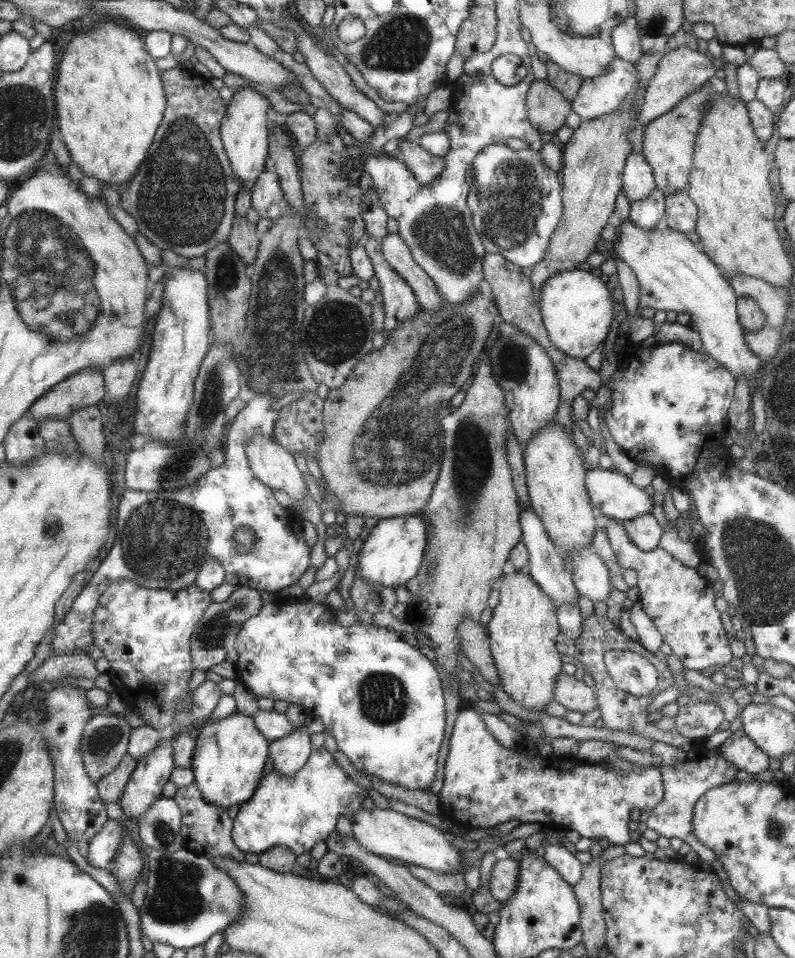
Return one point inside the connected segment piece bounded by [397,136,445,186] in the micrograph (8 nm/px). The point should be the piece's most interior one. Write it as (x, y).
(427, 168)

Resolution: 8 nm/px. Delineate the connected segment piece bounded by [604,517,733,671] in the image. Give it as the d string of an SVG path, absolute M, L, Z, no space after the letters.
M605 517L604 530L610 539L616 559L623 569L638 573L639 603L643 611L653 620L656 628L680 658L688 670L701 671L710 666L726 666L732 660L729 640L720 620L720 613L714 608L714 589L709 580L698 576L695 568L686 568L663 548L644 552L632 542L625 526L617 519Z

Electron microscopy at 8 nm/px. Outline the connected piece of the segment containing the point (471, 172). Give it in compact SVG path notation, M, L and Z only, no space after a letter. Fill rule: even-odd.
M492 144L479 152L474 164L467 170L467 185L471 187L467 196L467 205L475 230L483 241L488 253L498 253L522 267L533 268L547 254L555 231L560 226L562 216L563 188L558 182L554 170L550 170L538 151L531 148L512 150L505 144Z

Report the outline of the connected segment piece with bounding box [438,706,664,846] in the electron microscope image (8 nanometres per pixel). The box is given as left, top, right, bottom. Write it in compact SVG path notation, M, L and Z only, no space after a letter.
M472 706L462 708L456 716L449 753L445 762L445 779L439 793L440 814L456 825L472 826L472 828L490 828L516 819L521 823L538 822L546 829L574 830L582 838L599 841L608 839L612 845L623 846L630 842L628 822L630 811L640 808L652 810L664 796L662 775L656 766L639 766L633 764L629 770L616 770L610 760L601 763L579 762L557 753L558 768L554 768L552 753L543 754L538 764L532 764L528 758L520 758L518 749L500 746L494 736L486 730L482 716Z

